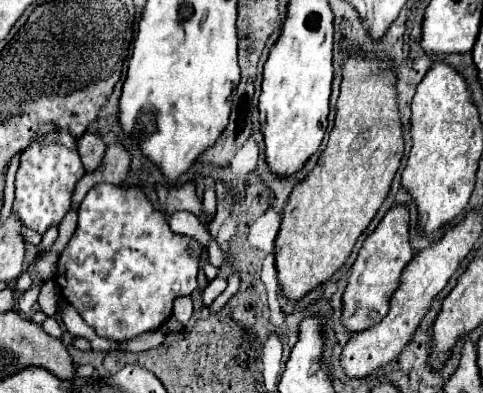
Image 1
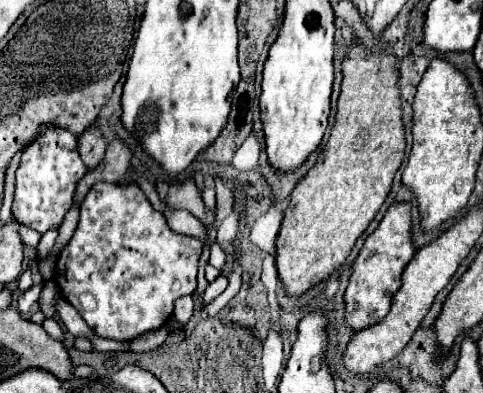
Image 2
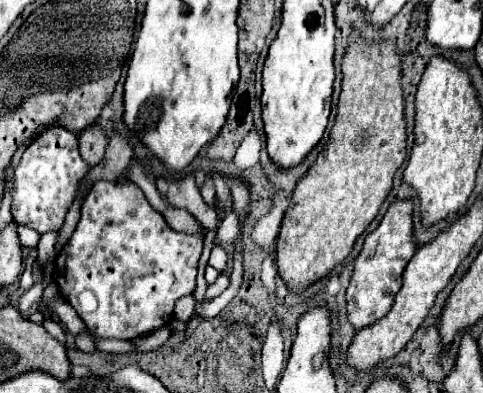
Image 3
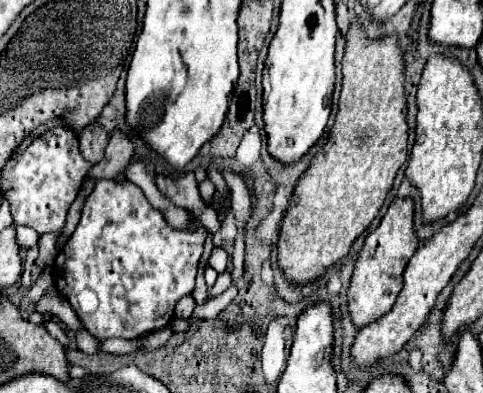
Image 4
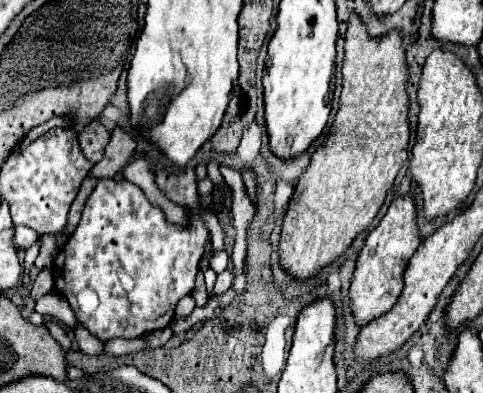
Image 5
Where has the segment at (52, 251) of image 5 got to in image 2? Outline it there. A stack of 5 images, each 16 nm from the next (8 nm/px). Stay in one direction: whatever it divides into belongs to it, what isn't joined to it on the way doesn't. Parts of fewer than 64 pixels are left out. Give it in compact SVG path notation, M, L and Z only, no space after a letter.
M46 232L46 234L42 234L42 238L40 238L40 244L38 244L38 258L40 260L44 260L44 258L48 258L48 254L52 252L52 246L54 246L54 242L56 242L56 232Z

